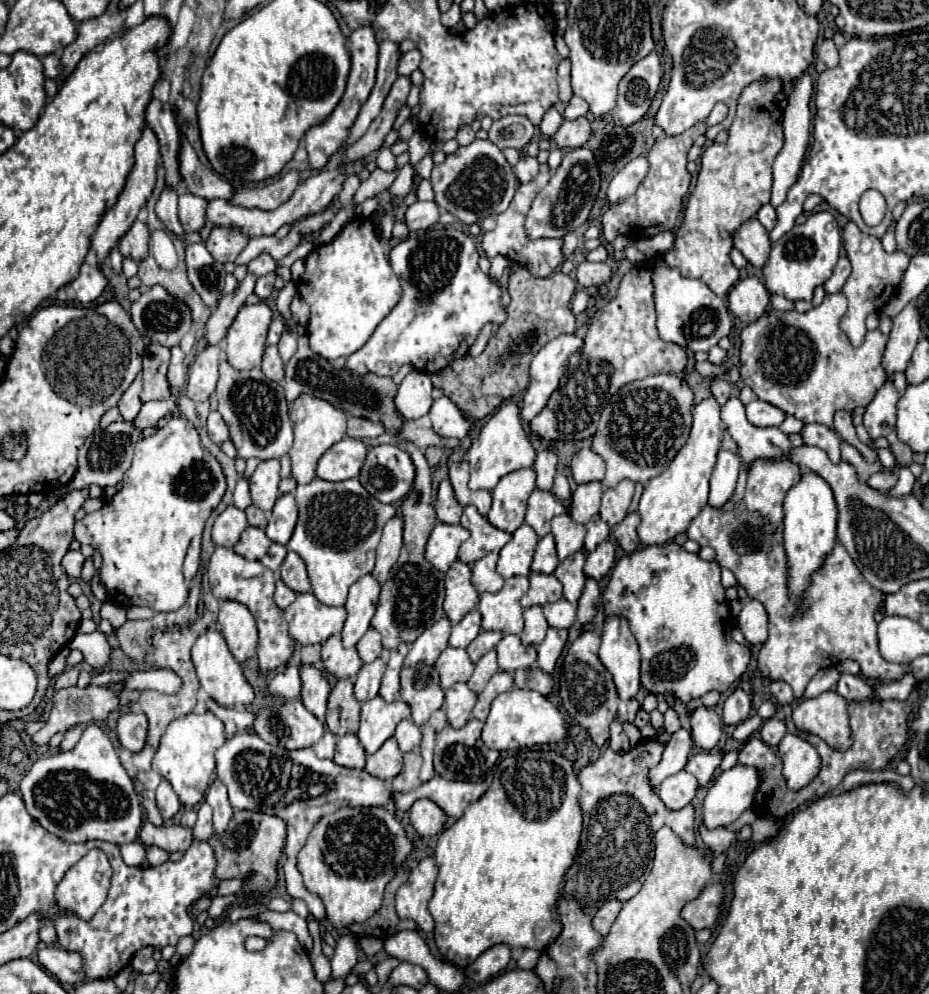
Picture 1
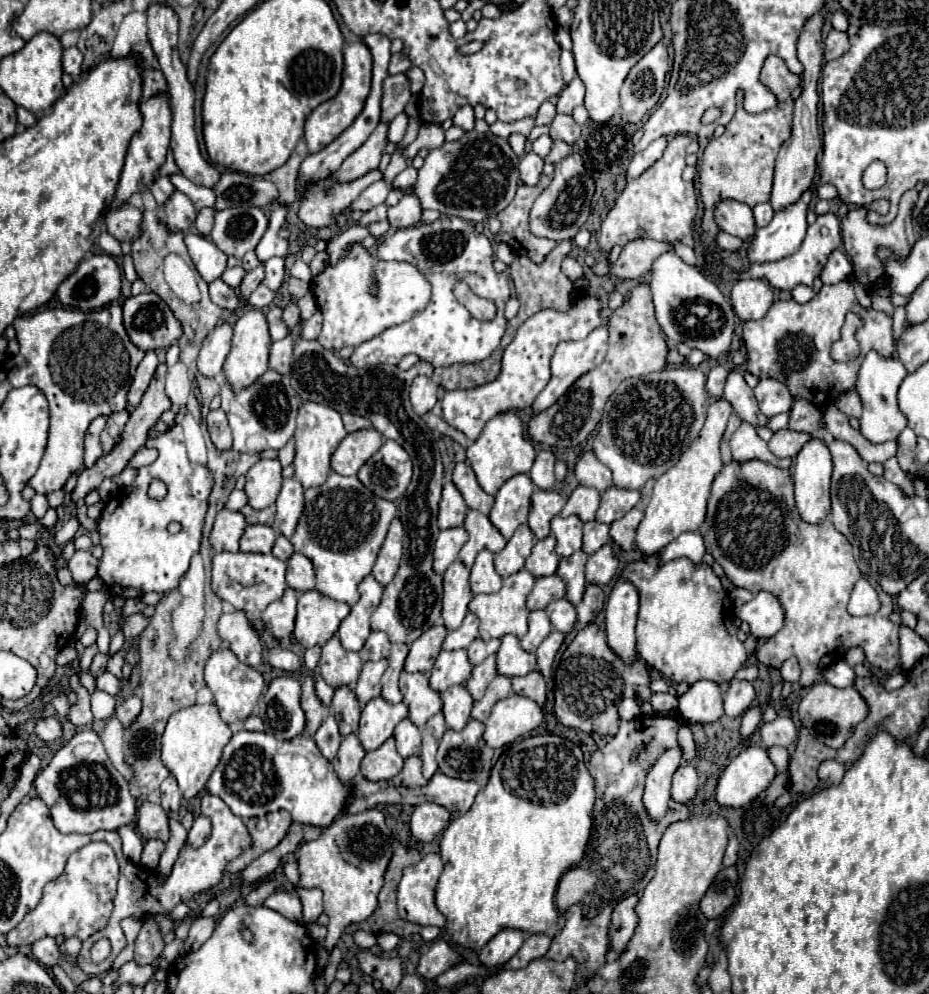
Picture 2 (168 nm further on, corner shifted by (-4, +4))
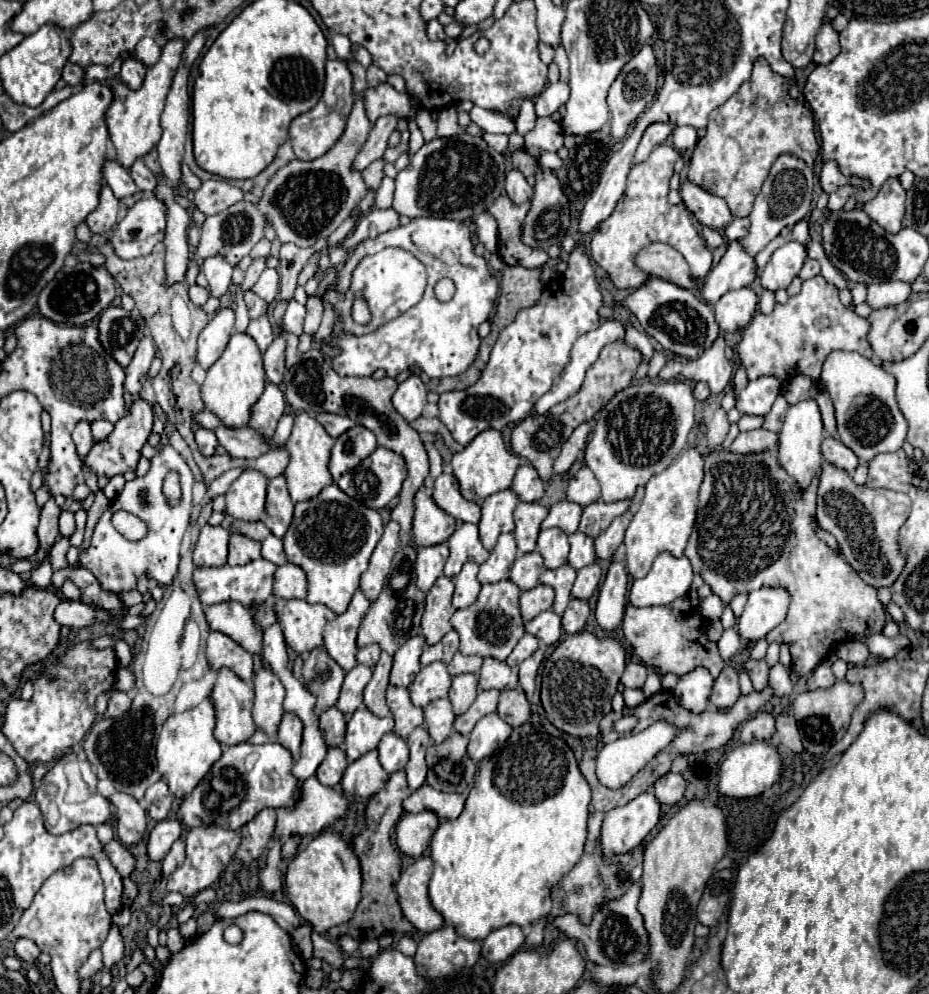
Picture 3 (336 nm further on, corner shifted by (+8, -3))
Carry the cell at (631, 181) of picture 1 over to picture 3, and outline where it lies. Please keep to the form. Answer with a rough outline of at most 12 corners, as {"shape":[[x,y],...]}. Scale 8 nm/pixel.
{"shape":[[651,124],[643,134],[633,164],[649,158],[671,134],[671,124]]}

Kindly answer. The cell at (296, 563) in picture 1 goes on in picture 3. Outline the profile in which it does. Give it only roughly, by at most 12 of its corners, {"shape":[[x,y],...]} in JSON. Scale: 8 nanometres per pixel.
{"shape":[[295,564],[275,572],[277,598],[305,598],[307,576]]}

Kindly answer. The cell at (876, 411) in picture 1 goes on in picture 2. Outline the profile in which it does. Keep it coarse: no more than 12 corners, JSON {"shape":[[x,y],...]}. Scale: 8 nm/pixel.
{"shape":[[869,351],[855,389],[859,429],[871,443],[907,427],[897,391],[907,371],[897,357]]}

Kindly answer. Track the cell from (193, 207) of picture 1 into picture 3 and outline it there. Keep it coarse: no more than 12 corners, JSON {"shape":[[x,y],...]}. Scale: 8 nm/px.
{"shape":[[141,198],[115,226],[119,258],[147,256],[165,238],[167,206]]}

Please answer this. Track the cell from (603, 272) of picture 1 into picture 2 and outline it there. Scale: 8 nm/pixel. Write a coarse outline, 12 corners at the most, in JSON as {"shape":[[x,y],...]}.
{"shape":[[637,239],[623,247],[615,265],[595,263],[597,275],[639,279],[671,243]]}

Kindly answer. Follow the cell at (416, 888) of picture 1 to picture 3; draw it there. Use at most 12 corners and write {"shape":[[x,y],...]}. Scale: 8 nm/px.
{"shape":[[421,856],[395,884],[403,916],[423,934],[443,926],[427,884],[431,858]]}

